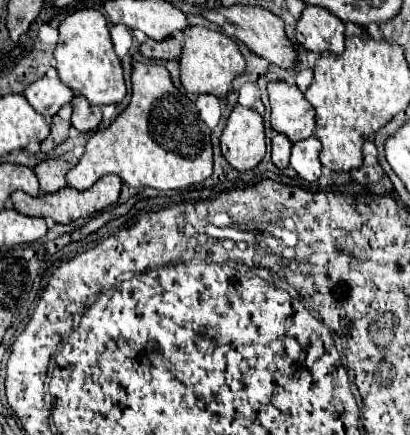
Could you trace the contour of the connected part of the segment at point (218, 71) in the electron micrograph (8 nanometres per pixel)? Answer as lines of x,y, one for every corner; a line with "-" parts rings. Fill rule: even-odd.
191,25
183,33
185,33
185,45
179,57
183,87
193,95
209,93
223,99
229,93
233,79
245,71
245,59
239,51
239,45
231,37
201,25

